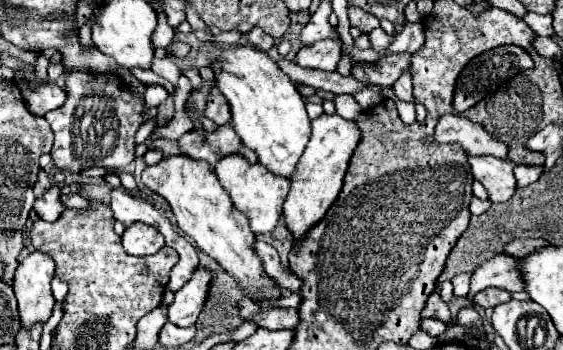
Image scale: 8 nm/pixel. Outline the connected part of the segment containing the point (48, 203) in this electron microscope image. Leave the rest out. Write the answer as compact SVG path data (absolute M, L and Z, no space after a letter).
M52 186L42 198L36 198L36 204L34 204L34 210L38 212L38 216L46 222L54 222L60 212L64 210L64 206L60 204L60 188L58 186Z

